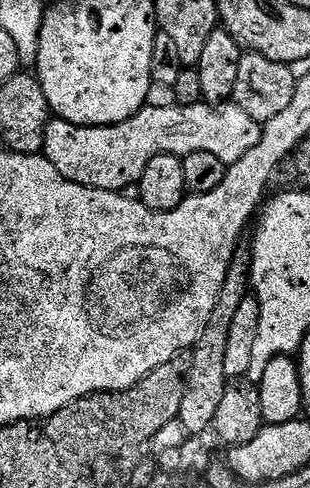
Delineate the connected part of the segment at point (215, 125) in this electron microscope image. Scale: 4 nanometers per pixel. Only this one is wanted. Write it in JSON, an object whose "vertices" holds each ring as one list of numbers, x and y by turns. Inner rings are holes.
{"vertices":[[199,104,197,106,173,106,172,108,152,108,143,106,128,120,124,120,115,126,81,126,72,124,68,120,57,116,51,117,48,128,44,132,44,148,42,154,50,161,52,168,60,172,68,180,76,184,84,184,88,188,100,188,101,190,125,191,125,186,133,187,148,168,148,163,161,154,176,154,185,156,192,152,212,152,212,156,224,160,228,167,236,164,262,139,263,123,252,120,248,112,244,112,239,106,223,104,211,106]]}

